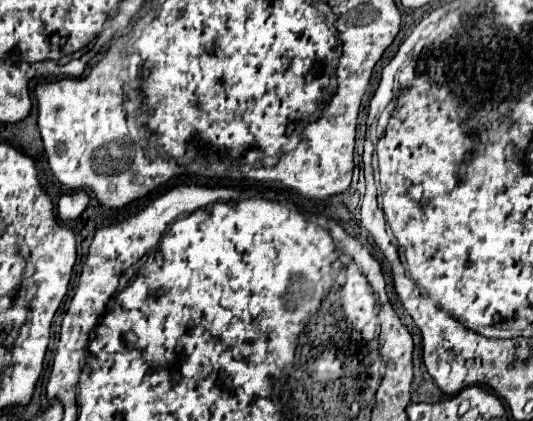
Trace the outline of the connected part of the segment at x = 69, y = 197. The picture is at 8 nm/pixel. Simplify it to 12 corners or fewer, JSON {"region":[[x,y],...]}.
{"region":[[70,192],[58,200],[58,218],[78,218],[90,202],[88,192]]}

